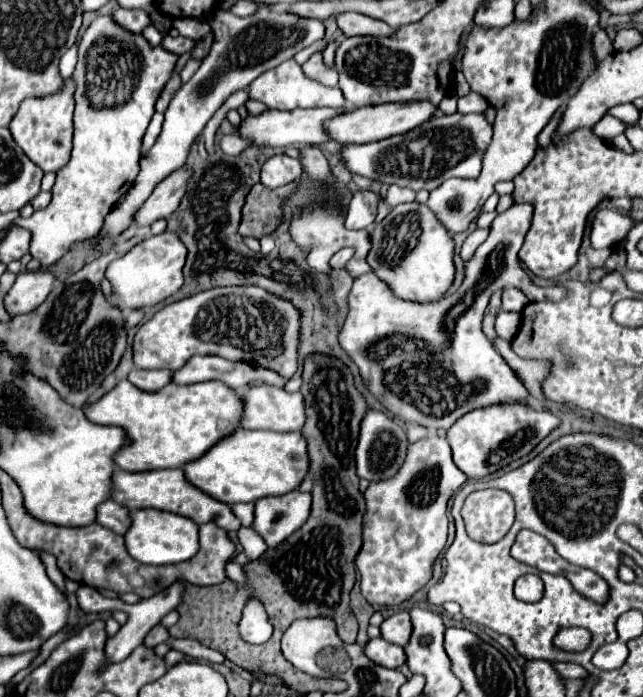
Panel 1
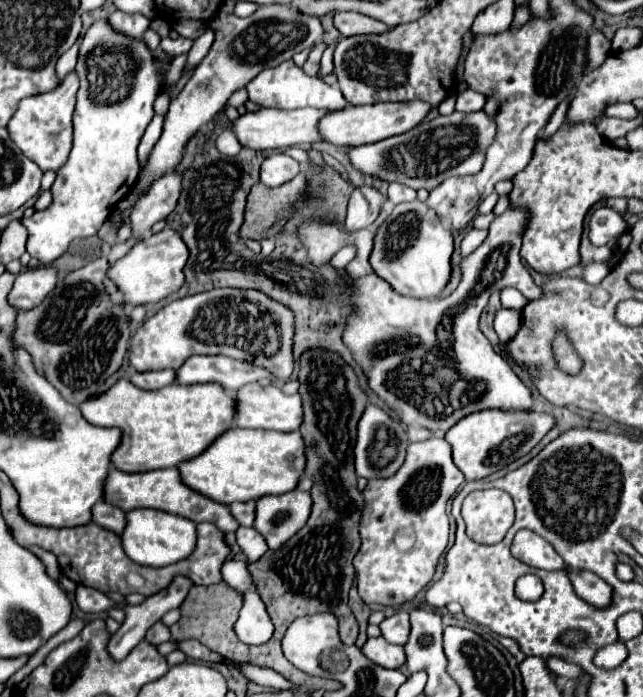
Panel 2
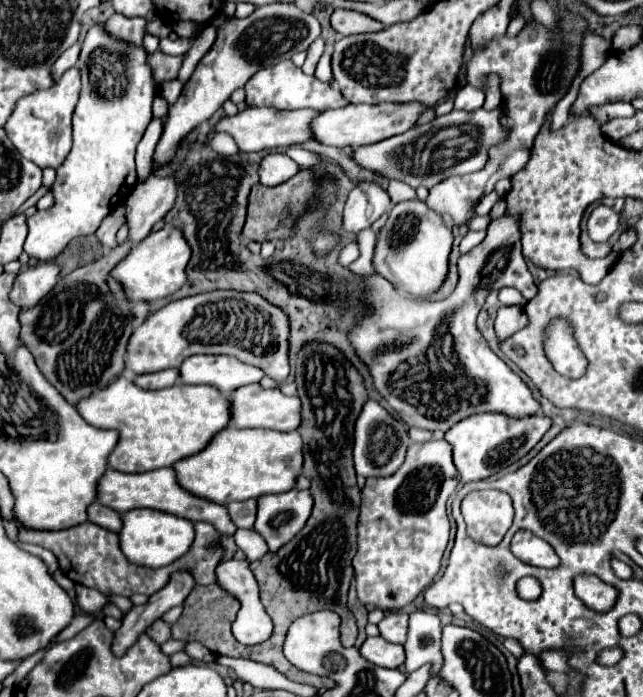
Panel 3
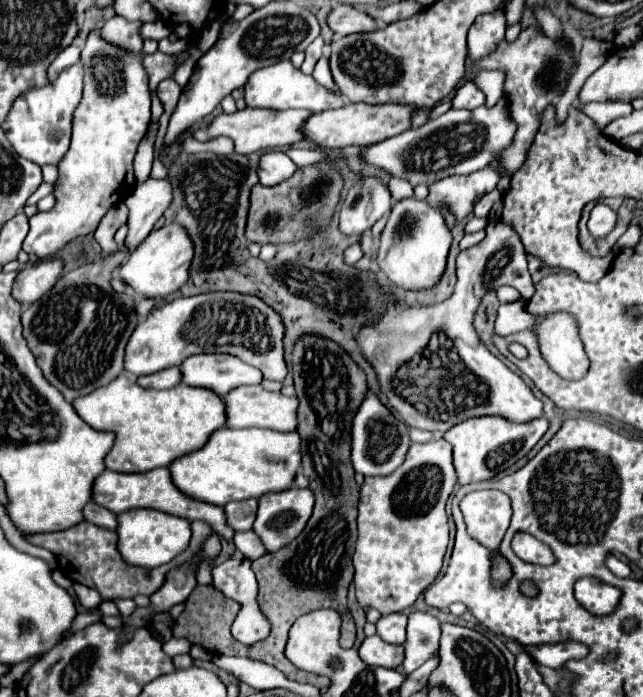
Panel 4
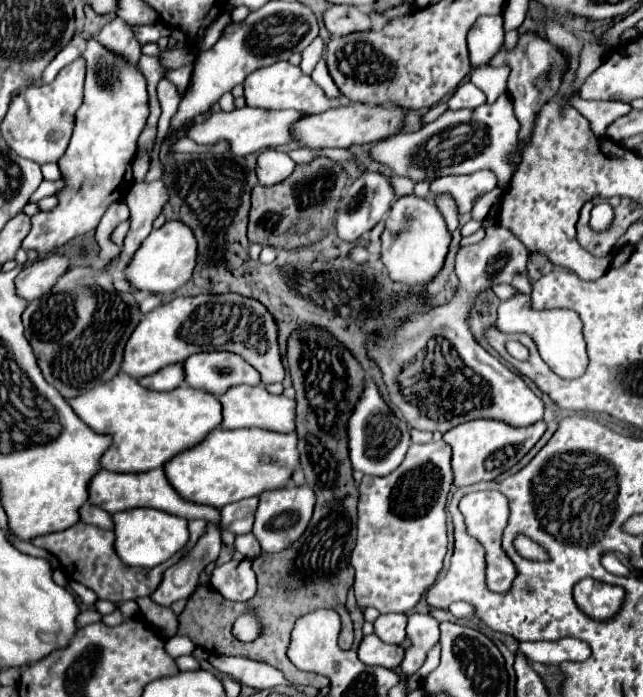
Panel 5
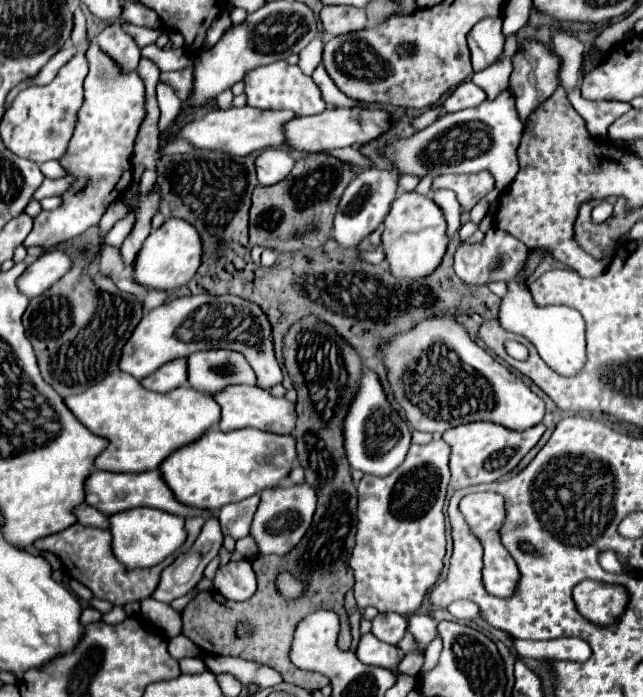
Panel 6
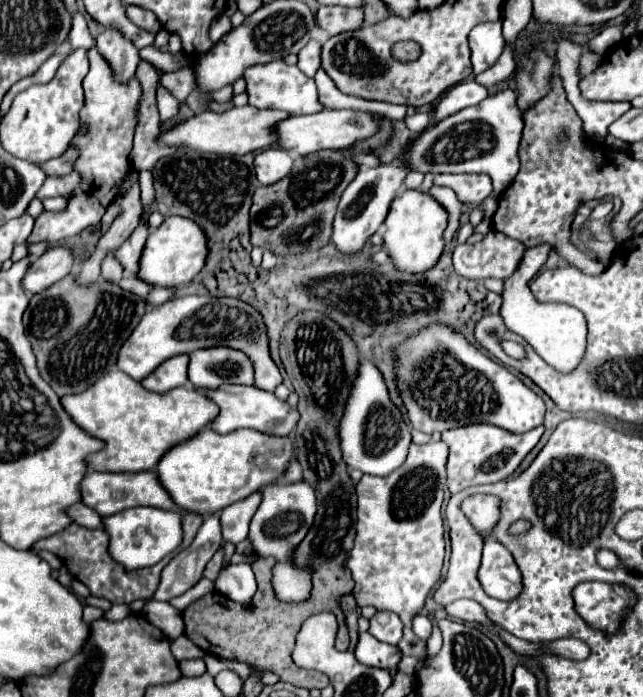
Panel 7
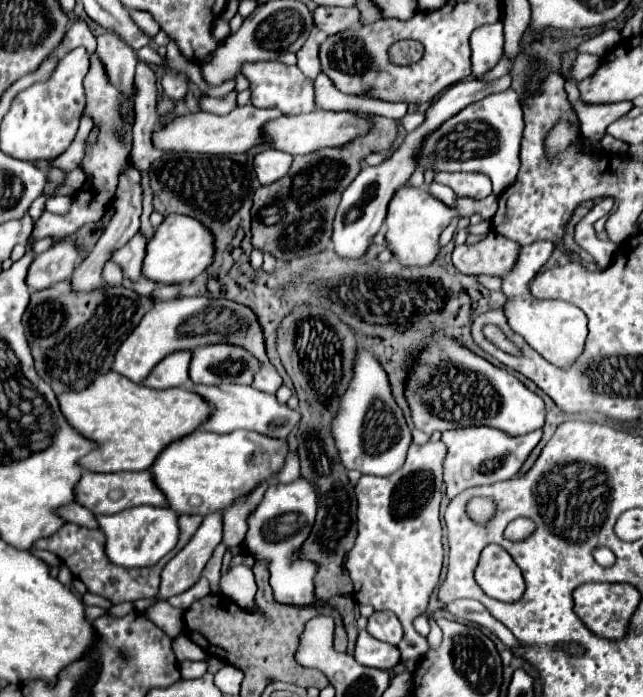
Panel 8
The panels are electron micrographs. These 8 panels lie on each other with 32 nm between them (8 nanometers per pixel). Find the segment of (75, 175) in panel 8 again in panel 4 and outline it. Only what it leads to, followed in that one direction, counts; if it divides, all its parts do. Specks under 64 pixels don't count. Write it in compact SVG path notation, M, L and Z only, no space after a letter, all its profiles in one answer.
M43 182L39 188L30 196L27 200L26 205L35 205L37 202L42 199L44 196L47 196L54 191L54 184L48 184Z

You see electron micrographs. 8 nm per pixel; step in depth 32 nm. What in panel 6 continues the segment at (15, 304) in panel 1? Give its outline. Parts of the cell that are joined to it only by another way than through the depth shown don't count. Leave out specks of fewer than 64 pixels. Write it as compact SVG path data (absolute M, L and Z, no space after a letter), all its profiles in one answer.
M48 250L36 262L32 262L18 280L20 292L34 298L46 292L54 282L58 282L72 268L72 260L64 250Z

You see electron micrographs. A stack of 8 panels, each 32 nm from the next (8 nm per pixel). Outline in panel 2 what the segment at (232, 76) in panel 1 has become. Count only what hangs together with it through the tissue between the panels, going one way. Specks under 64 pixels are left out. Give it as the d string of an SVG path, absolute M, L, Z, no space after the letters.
M282 4L260 6L248 18L238 18L234 14L218 12L216 18L210 20L210 28L214 28L216 40L210 52L204 56L204 60L196 66L192 78L186 82L182 92L170 102L170 110L164 120L164 132L150 154L144 174L138 178L134 192L128 198L120 200L120 204L112 212L116 226L122 226L128 222L130 206L138 190L146 190L146 186L152 180L164 176L168 170L174 170L178 166L178 162L182 160L184 146L190 140L190 136L196 130L200 130L202 124L212 120L216 112L224 108L232 92L244 88L260 70L274 68L280 62L290 60L296 52L310 48L316 40L322 38L322 24L316 16L302 14L300 10L292 6L282 6Z

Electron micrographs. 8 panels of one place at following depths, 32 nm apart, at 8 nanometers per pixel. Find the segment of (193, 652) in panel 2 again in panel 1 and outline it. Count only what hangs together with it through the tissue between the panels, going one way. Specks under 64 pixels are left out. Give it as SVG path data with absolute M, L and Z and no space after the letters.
M170 638L167 643L171 649L182 652L185 656L193 659L206 660L208 662L216 662L216 664L222 664L226 658L211 648L204 646L202 643L195 639L174 639Z

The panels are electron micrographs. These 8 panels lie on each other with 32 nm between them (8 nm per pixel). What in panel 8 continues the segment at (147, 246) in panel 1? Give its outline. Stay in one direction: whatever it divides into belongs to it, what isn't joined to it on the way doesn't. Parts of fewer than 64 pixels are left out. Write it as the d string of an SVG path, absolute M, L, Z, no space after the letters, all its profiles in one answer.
M172 214L164 218L164 222L154 232L154 238L148 242L142 272L146 278L160 284L188 284L196 276L200 276L204 268L208 268L208 264L212 264L212 256L212 232L208 232L208 228L204 228L204 224L200 224L200 220L192 216Z

